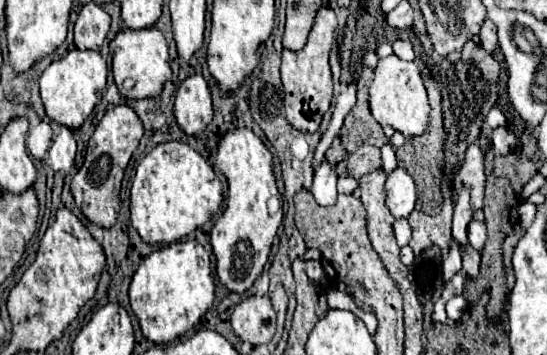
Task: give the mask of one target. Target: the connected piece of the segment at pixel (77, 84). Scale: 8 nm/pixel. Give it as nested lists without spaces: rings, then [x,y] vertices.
[[[74,49],[60,61],[52,61],[40,77],[40,95],[48,117],[68,129],[82,127],[82,123],[88,119],[88,115],[102,97],[102,91],[106,87],[106,77],[108,77],[108,65],[98,51]]]

